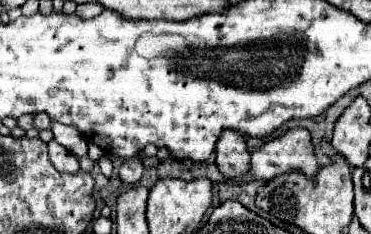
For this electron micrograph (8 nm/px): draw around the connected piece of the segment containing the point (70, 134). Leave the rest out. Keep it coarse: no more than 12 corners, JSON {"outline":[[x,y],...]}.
{"outline":[[54,121],[52,133],[76,157],[86,155],[86,137]]}

